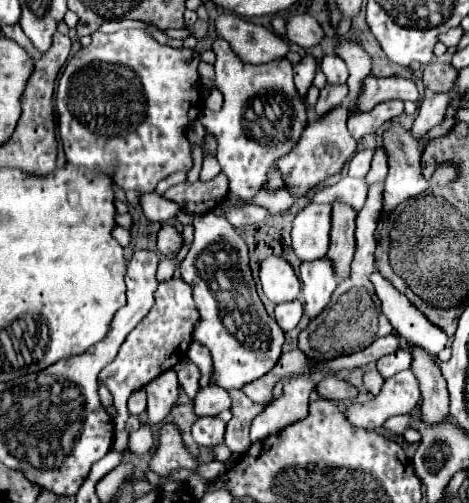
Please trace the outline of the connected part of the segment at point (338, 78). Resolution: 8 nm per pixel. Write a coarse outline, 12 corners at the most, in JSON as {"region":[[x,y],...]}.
{"region":[[324,56],[320,70],[328,84],[344,84],[348,68],[338,56]]}

